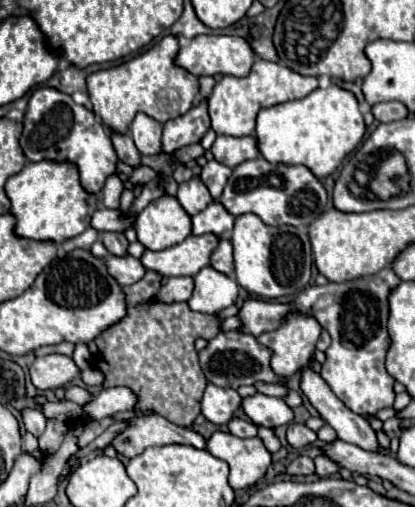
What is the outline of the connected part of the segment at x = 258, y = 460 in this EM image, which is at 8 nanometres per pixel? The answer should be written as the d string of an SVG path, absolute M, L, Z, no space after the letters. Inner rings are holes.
M215 431L207 439L207 451L229 465L229 485L245 489L257 483L271 465L271 453L259 437L241 439L231 433Z

